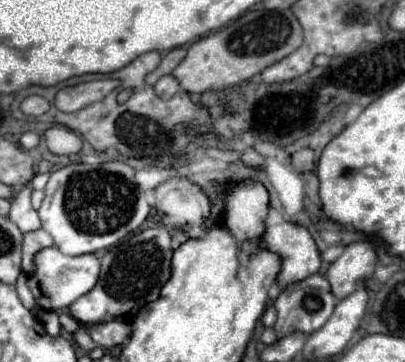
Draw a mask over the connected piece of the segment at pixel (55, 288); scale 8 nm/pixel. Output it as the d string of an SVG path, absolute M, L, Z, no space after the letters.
M53 240L51 248L43 248L43 252L35 256L35 276L31 276L31 280L37 288L31 288L31 290L37 294L37 306L43 310L67 308L97 284L97 272L99 272L99 260L95 254L65 256L55 248Z

